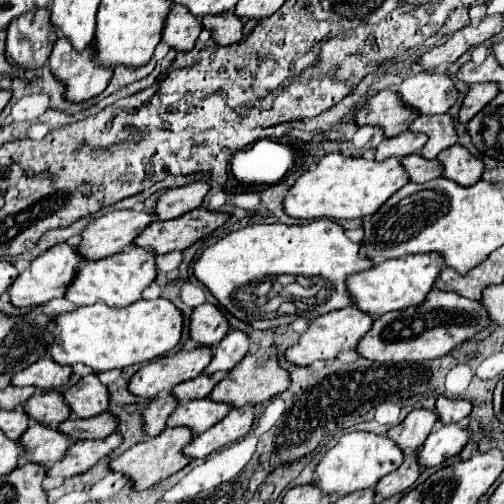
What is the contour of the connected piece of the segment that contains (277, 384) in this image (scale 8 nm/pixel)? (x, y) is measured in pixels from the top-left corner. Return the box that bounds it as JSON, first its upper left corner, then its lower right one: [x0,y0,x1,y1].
[209,346,291,408]

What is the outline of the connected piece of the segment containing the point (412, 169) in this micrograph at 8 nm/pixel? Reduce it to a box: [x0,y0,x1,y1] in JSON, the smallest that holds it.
[401,154,443,182]

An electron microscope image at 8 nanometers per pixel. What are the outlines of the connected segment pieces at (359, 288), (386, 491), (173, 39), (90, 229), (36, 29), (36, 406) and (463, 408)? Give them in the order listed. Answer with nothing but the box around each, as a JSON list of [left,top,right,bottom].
[[347,252,445,318],[375,452,421,500],[161,6,201,52],[77,210,157,260],[5,10,55,68],[25,390,71,426],[435,396,471,424]]

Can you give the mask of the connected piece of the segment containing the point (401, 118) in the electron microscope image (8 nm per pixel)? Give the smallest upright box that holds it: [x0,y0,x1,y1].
[355,90,419,138]

